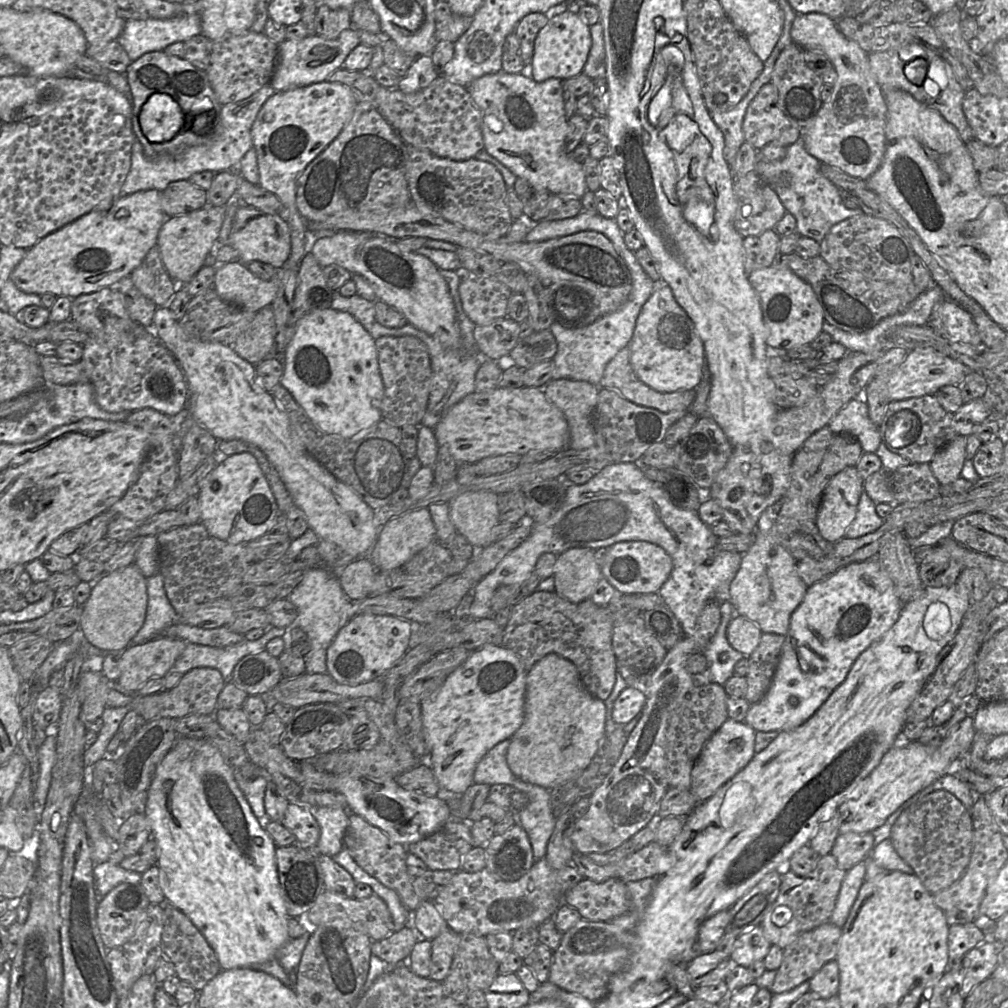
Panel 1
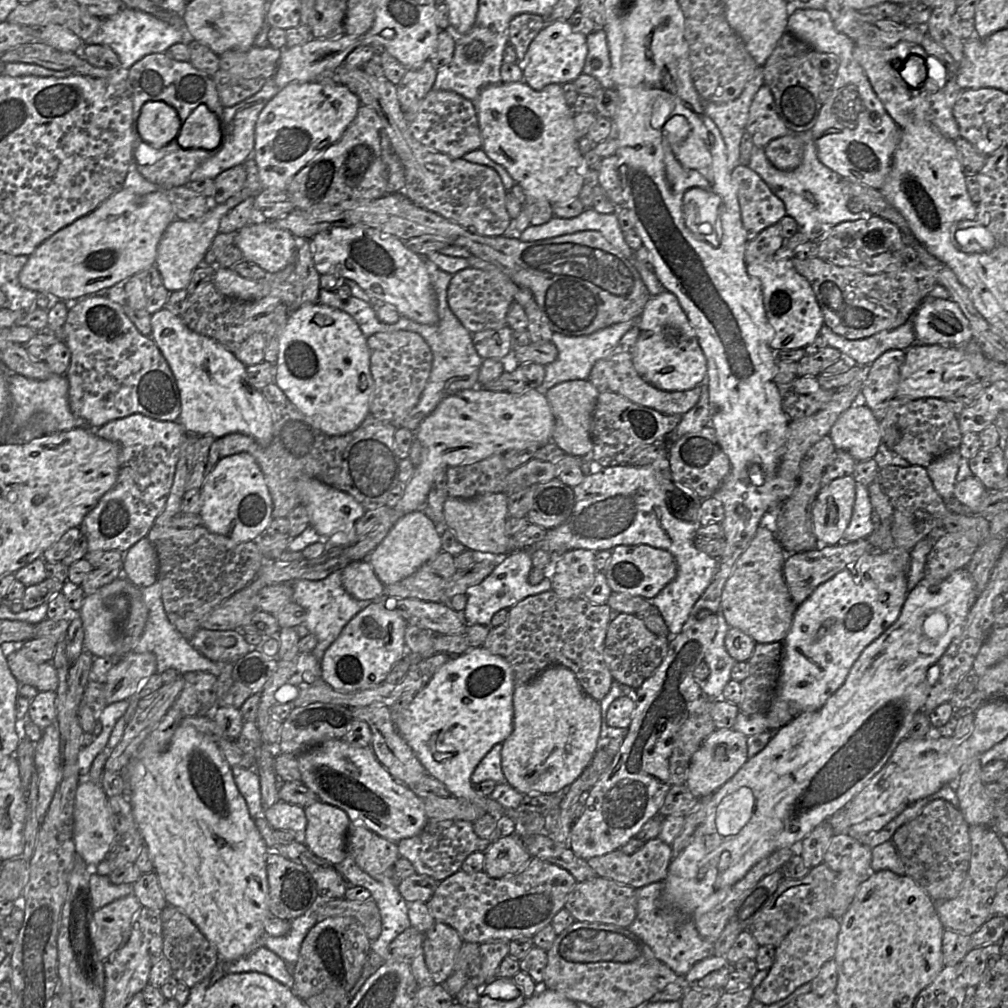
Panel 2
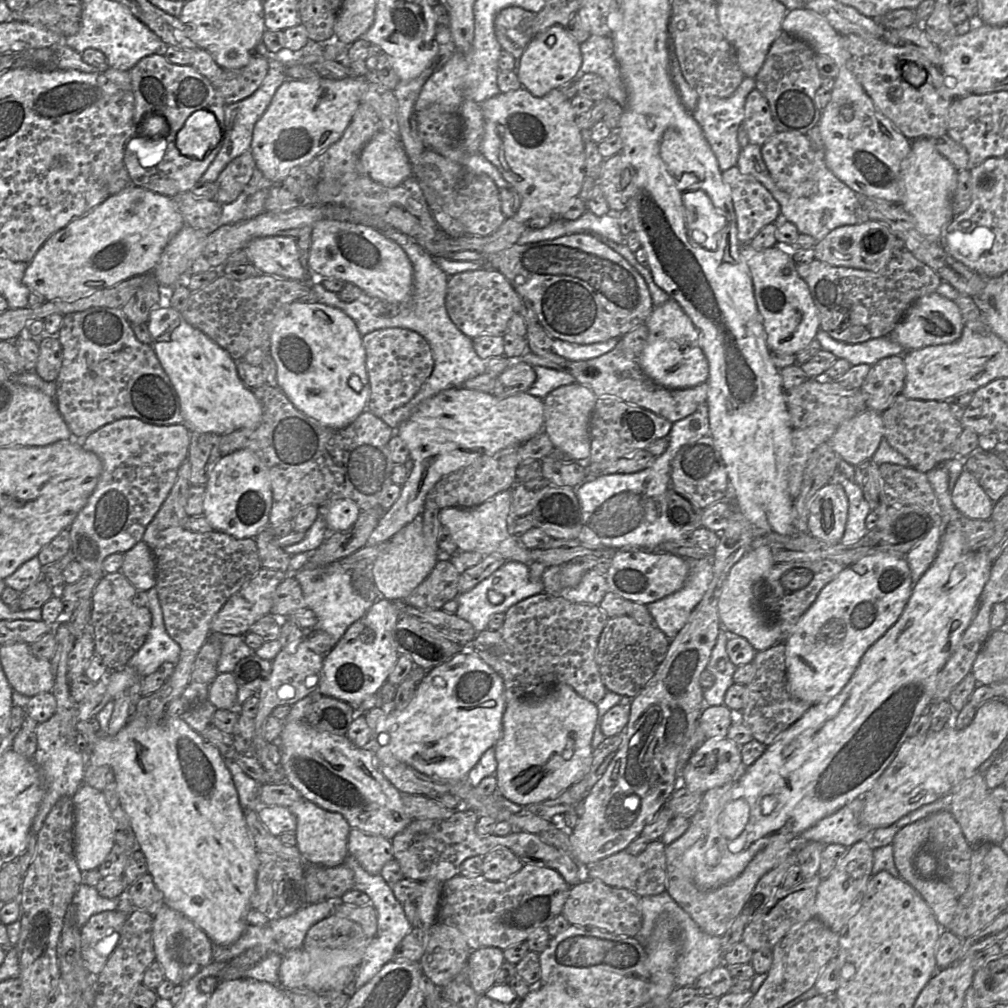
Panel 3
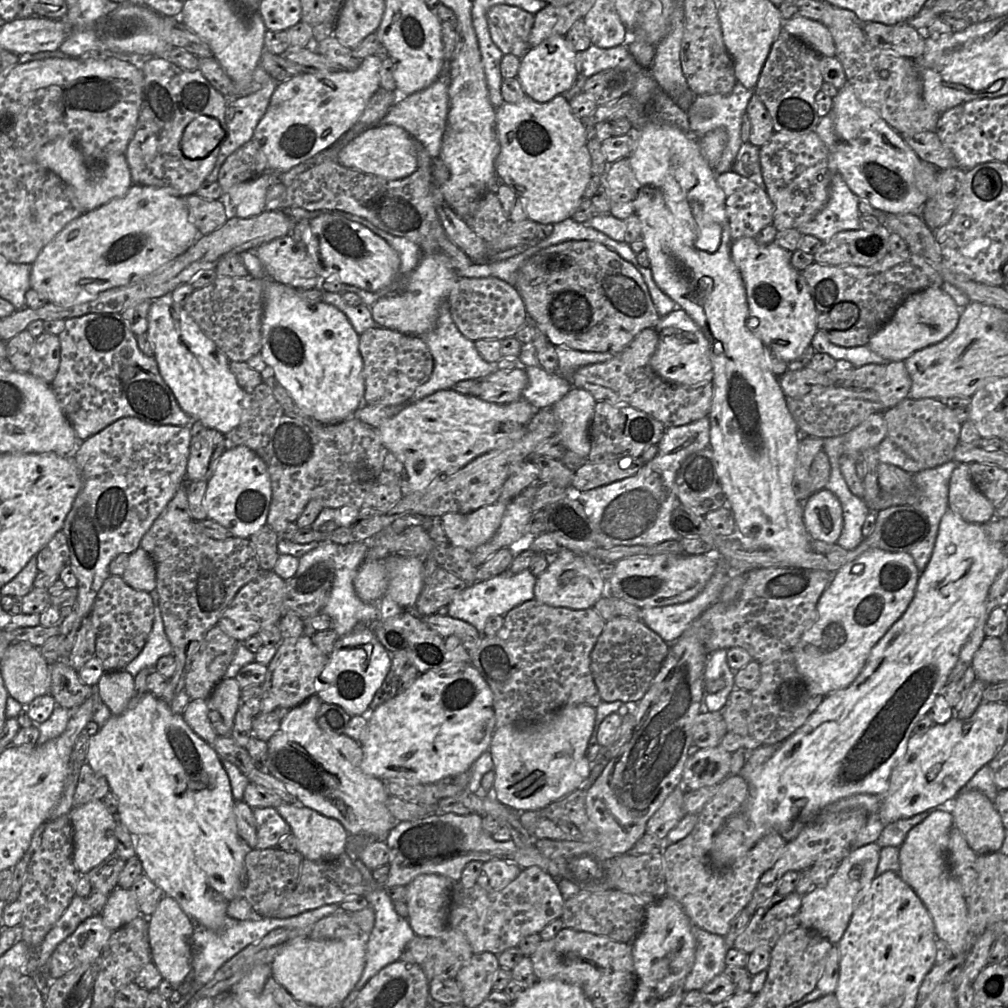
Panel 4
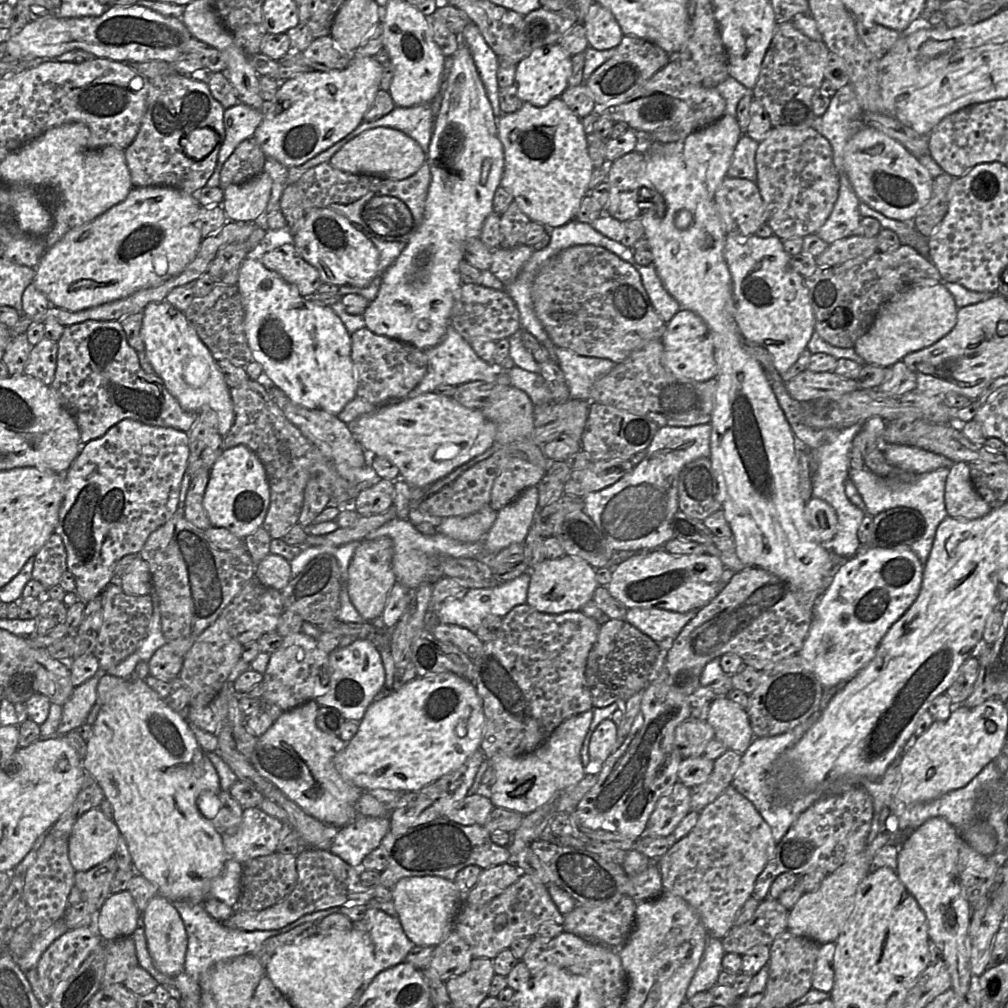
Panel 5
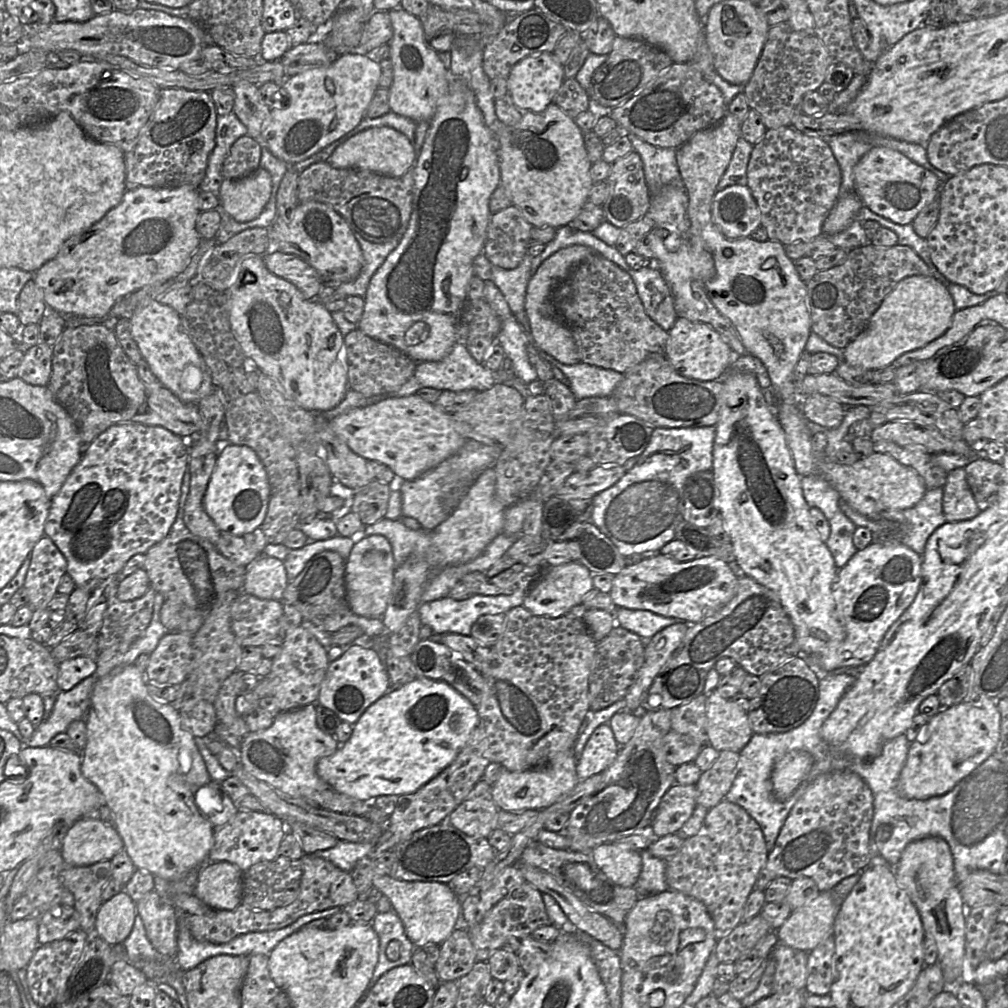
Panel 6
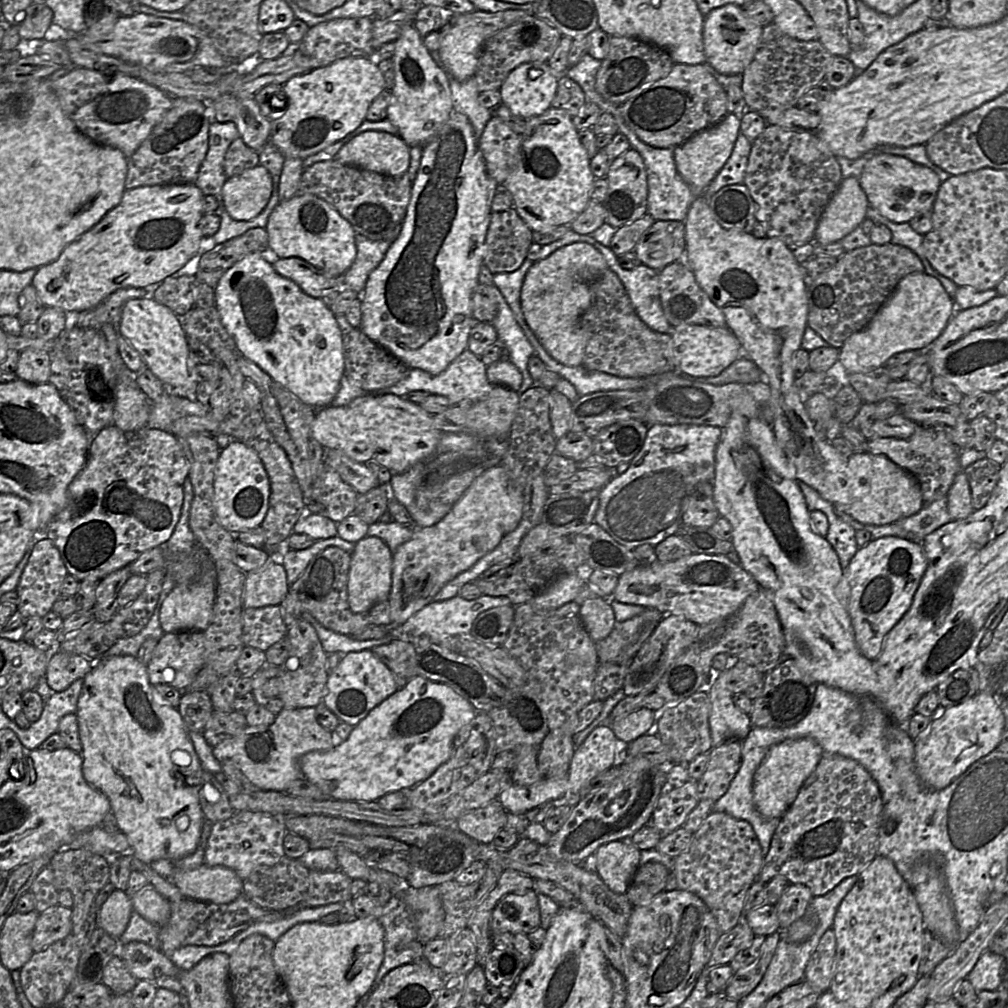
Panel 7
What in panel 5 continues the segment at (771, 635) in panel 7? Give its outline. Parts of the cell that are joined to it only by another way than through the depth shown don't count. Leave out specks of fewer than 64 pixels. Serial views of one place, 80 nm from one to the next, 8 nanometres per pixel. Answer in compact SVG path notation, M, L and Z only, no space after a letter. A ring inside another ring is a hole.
M746 567L740 572L736 572L731 580L723 586L718 595L710 601L707 605L698 610L696 616L691 619L685 627L681 630L679 635L674 639L672 647L668 651L664 669L669 679L669 684L673 686L678 692L685 696L692 696L701 686L701 675L706 664L715 658L719 658L726 653L735 653L740 656L745 665L751 666L756 670L762 672L767 668L772 667L780 660L789 657L793 654L798 654L804 644L804 641L808 635L808 631L811 628L813 612L803 605L801 600L801 591L793 587L787 580L782 579L762 568L759 567Z

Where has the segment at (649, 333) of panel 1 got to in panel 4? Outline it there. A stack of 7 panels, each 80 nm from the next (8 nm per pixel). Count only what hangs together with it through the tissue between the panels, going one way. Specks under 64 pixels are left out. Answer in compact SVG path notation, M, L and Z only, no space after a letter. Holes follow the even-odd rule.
M680 307L661 317L654 328L658 333L657 348L650 359L652 369L663 379L686 385L712 382L714 371L707 337L696 322Z

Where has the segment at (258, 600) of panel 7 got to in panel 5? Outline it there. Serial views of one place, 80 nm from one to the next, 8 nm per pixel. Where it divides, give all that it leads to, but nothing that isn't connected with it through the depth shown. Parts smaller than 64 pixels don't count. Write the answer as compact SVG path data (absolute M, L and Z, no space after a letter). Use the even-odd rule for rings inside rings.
M271 552L256 565L255 578L265 586L282 591L292 579L291 564Z

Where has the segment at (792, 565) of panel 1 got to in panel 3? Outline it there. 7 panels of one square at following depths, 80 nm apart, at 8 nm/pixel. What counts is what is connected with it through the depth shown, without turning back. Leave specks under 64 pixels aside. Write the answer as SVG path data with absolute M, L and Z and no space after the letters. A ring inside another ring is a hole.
M763 544L749 549L730 570L718 601L721 625L730 635L745 638L757 652L766 650L782 641L780 626L776 622L767 621L758 607L760 601L758 590L775 564L768 545Z

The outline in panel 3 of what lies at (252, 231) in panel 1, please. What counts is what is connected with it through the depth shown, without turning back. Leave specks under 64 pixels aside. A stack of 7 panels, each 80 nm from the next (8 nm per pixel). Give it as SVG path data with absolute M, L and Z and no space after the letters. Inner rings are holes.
M286 236L255 238L243 249L249 263L261 274L309 282L310 272L302 261L296 239Z

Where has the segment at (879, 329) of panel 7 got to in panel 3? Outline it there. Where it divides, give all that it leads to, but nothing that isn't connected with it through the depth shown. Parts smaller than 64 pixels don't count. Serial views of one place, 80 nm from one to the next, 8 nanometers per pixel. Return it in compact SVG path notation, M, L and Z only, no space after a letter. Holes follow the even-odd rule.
M933 292L916 300L888 336L905 351L911 351L956 342L964 327L965 322L955 301Z

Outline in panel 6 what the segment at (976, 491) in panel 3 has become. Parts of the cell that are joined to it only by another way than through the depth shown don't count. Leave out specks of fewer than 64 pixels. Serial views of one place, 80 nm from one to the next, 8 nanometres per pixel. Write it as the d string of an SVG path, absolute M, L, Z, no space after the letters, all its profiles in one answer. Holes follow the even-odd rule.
M965 468L948 472L943 487L943 512L947 522L970 520L981 512L968 485Z

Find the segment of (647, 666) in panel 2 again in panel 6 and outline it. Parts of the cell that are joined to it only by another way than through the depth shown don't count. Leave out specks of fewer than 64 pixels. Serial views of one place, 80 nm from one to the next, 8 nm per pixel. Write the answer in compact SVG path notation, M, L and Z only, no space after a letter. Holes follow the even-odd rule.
M615 625L609 634L598 642L589 676L589 703L591 711L598 711L624 699L634 683L645 660L646 642L638 634Z

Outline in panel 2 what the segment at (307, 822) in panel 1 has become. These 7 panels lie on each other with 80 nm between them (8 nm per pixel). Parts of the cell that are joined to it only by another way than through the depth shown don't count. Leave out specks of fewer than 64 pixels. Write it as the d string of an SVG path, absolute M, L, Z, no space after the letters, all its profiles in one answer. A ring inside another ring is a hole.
M279 801L273 806L265 808L263 817L274 830L292 830L296 833L296 841L304 843L307 818L303 807Z

